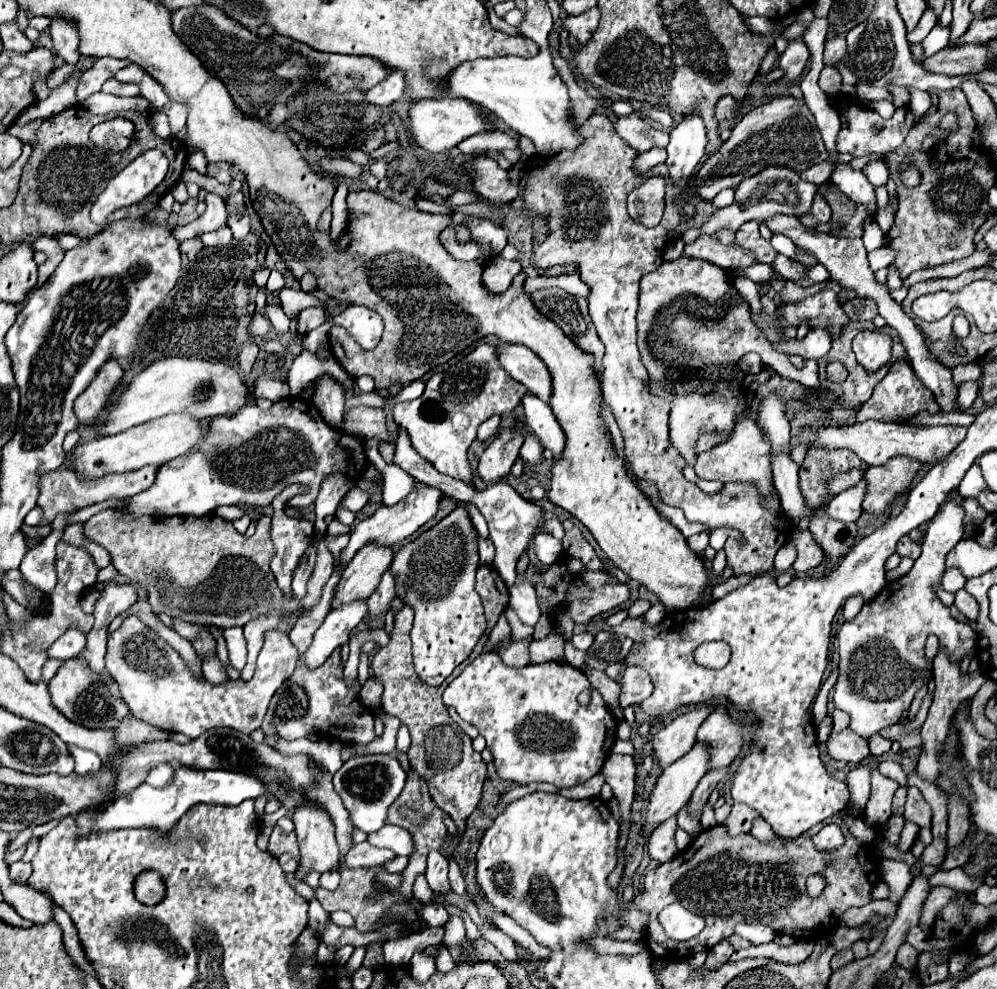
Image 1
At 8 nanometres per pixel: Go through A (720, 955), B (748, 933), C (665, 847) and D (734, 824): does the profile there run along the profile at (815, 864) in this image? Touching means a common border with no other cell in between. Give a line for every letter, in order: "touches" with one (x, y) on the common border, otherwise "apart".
A: touches (717, 943)
B: touches (756, 923)
C: touches (669, 859)
D: touches (731, 835)

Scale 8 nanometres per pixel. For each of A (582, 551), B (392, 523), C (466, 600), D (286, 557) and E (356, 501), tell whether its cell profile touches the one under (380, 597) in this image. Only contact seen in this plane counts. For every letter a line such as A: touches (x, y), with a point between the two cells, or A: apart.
A: apart
B: apart
C: touches (394, 581)
D: apart
E: apart

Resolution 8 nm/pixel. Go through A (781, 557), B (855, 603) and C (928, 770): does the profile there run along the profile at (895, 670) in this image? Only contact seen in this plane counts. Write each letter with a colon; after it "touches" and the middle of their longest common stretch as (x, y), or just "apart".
A: apart
B: touches (857, 613)
C: touches (947, 656)

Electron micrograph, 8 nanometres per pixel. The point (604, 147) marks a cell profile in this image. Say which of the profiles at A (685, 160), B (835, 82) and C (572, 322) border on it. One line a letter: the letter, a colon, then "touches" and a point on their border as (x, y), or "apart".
A: touches (673, 178)
B: apart
C: touches (598, 337)

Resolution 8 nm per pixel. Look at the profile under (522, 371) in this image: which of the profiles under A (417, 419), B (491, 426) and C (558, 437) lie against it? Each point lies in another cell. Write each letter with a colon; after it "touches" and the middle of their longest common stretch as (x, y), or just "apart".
A: touches (509, 373)
B: apart
C: touches (541, 399)

